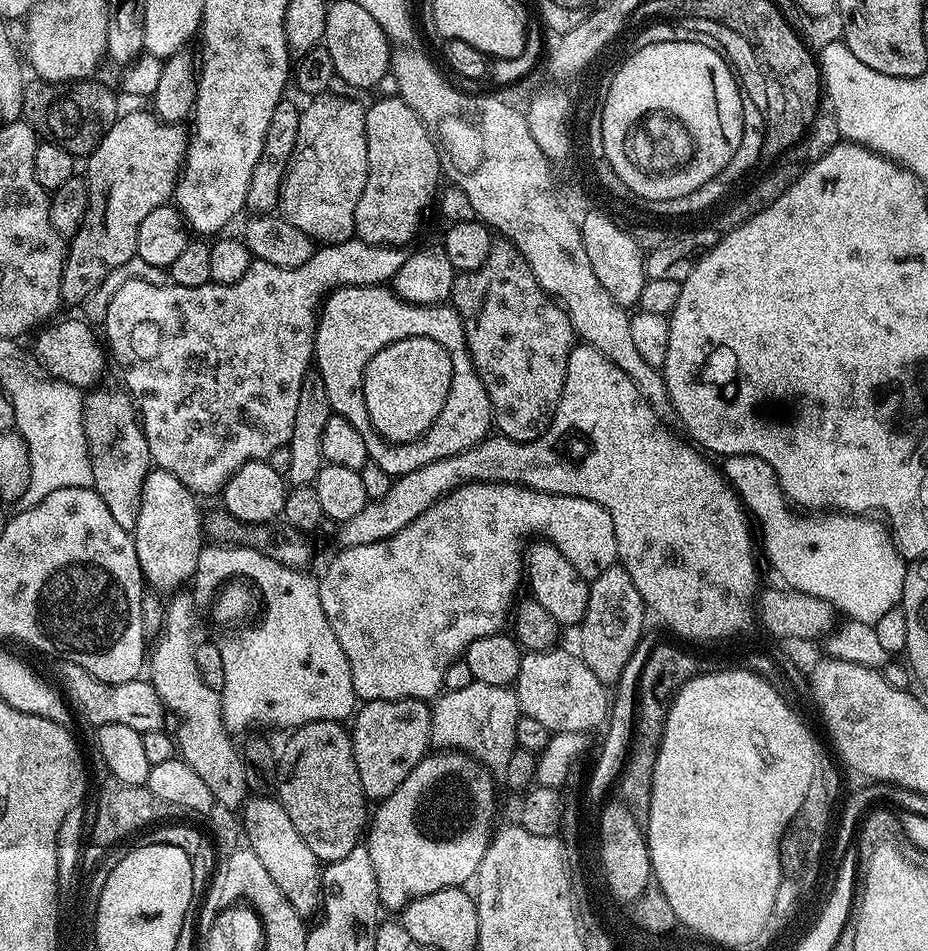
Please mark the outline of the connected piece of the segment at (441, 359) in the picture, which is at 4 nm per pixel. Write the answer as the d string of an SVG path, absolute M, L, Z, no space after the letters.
M402 338L374 354L364 371L364 401L370 414L370 422L376 428L377 437L384 436L389 445L403 446L412 440L419 440L434 421L442 414L452 389L452 363L448 351L434 338Z

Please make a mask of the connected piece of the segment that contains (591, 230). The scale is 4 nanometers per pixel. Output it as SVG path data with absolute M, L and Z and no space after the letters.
M603 210L588 212L584 220L579 221L582 242L585 246L585 252L590 258L590 267L594 269L594 274L602 286L606 286L610 298L614 298L616 304L621 304L625 310L639 305L642 286L645 282L644 275L644 257L645 250L640 248L635 235L624 228L619 228L617 223L609 213Z

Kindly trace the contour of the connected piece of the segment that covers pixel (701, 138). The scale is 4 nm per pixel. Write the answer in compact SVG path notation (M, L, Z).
M696 44L642 48L622 61L599 109L605 158L634 194L648 200L678 199L705 187L726 166L742 139L741 96L732 88L724 64Z

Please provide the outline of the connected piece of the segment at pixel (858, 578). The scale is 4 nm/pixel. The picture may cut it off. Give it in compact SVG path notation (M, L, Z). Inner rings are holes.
M742 454L730 456L723 461L724 477L732 489L740 496L744 507L754 517L758 532L764 535L762 552L768 555L772 568L781 576L787 587L798 590L802 594L814 594L832 604L837 613L843 614L848 620L857 620L863 624L875 625L878 618L888 606L896 606L902 600L902 553L896 547L896 541L883 523L879 524L868 514L849 514L843 510L824 510L821 516L799 516L790 507L784 492L780 488L774 470L762 458Z

